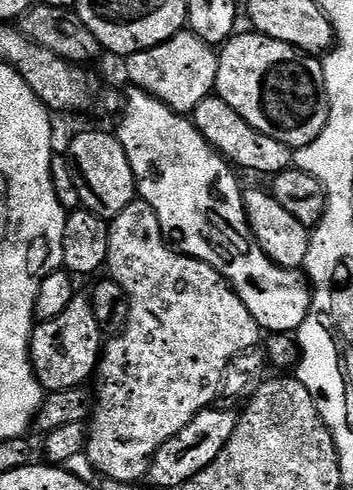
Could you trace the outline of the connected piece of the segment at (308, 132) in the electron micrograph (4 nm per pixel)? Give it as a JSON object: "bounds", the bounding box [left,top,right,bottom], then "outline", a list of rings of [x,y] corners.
{"bounds":[216,32,329,146],"outline":[[[256,32],[249,34],[234,33],[233,37],[220,47],[217,55],[216,97],[222,98],[251,128],[263,132],[263,136],[271,136],[274,140],[283,140],[283,144],[306,146],[315,141],[319,132],[327,124],[329,101],[325,91],[325,67],[312,54],[304,54],[296,46],[283,44],[279,40],[271,40]]]}

